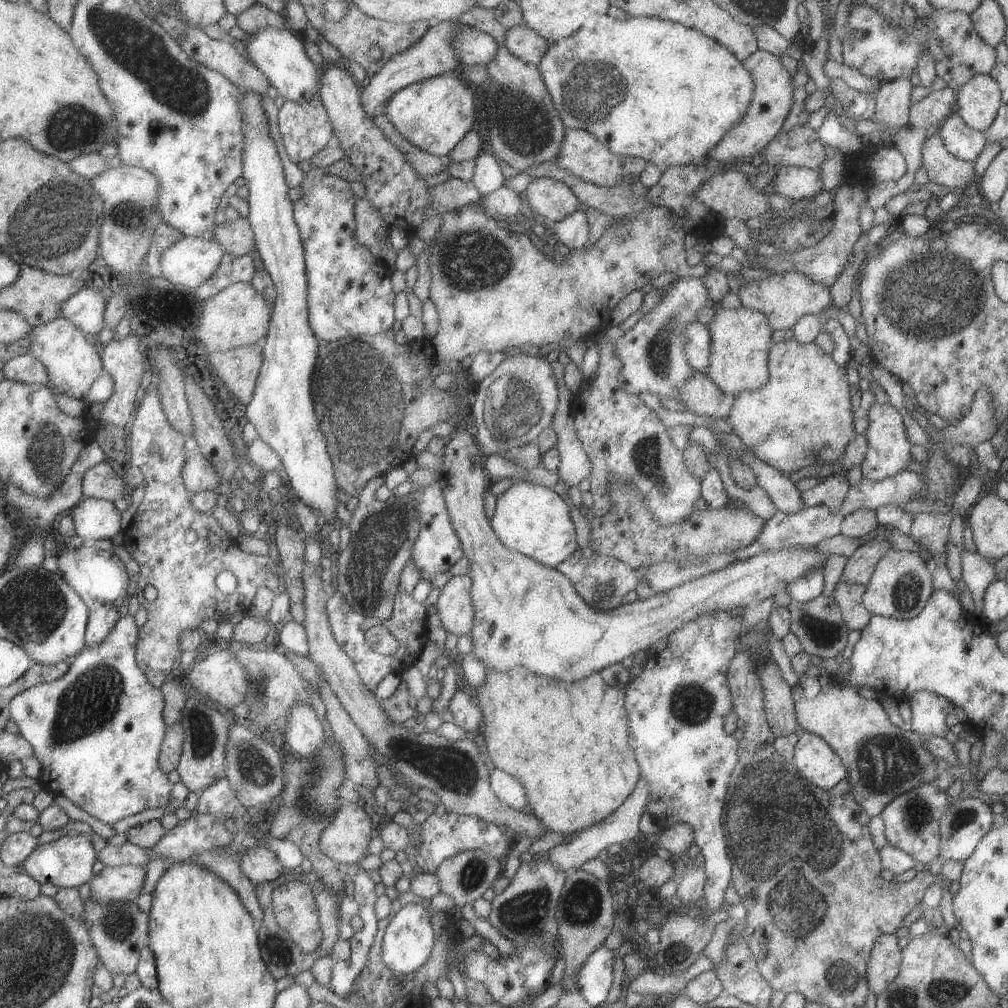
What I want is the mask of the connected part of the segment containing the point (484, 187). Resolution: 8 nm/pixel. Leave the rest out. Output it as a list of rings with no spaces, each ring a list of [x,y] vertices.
[[[488,150],[474,158],[470,181],[480,195],[489,194],[502,185],[503,174],[495,162],[495,156]]]

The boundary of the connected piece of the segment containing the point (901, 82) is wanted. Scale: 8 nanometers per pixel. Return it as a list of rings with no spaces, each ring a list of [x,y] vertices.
[[[907,77],[881,83],[875,95],[872,120],[881,123],[885,130],[886,126],[895,128],[907,124],[912,88]]]

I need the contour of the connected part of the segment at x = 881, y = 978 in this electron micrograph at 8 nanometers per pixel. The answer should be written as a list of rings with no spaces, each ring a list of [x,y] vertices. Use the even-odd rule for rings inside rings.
[[[894,933],[879,935],[870,950],[866,981],[868,990],[875,996],[883,992],[899,972],[902,958],[897,939]]]

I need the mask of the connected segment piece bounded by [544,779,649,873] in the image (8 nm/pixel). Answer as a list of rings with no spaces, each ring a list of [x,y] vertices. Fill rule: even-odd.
[[[640,779],[631,795],[609,816],[605,816],[598,824],[591,824],[588,828],[583,828],[580,832],[575,833],[572,837],[565,839],[562,843],[544,855],[553,866],[561,868],[565,873],[577,869],[583,862],[597,857],[601,850],[607,849],[612,844],[627,842],[633,840],[639,834],[639,819],[644,813],[645,802],[649,796],[649,786],[645,780]]]

